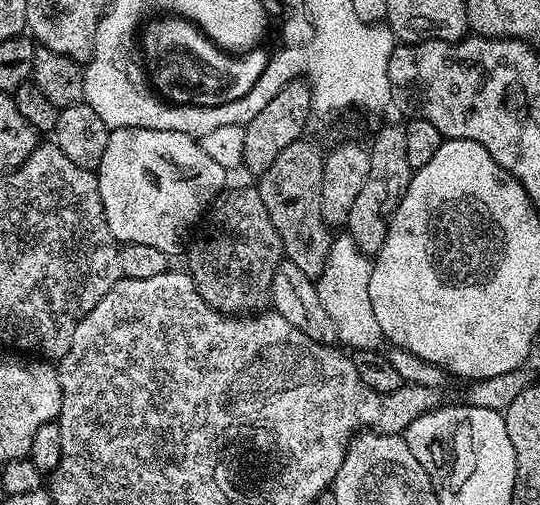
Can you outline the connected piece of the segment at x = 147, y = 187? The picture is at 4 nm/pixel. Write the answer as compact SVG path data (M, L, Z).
M123 127L122 129L112 130L107 139L107 151L103 151L103 159L95 172L99 183L99 195L103 199L103 211L107 215L107 227L111 227L111 235L114 241L118 243L143 243L146 247L159 247L159 251L170 255L176 254L175 251L180 247L181 240L185 237L185 232L194 224L193 229L202 220L203 214L217 200L218 194L227 185L227 182L225 182L227 171L223 167L219 167L219 163L212 161L201 150L200 144L194 138L179 131L155 131L154 129L144 129L143 127Z

